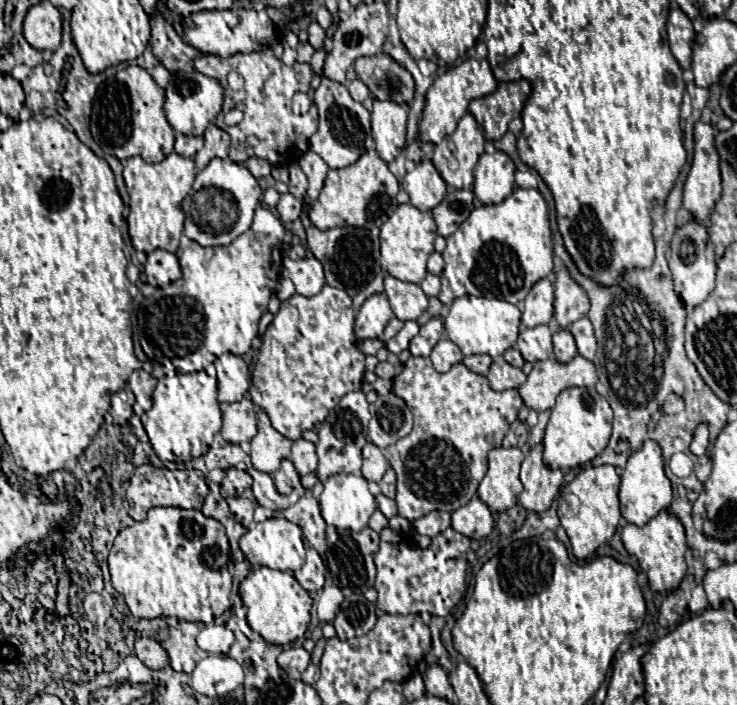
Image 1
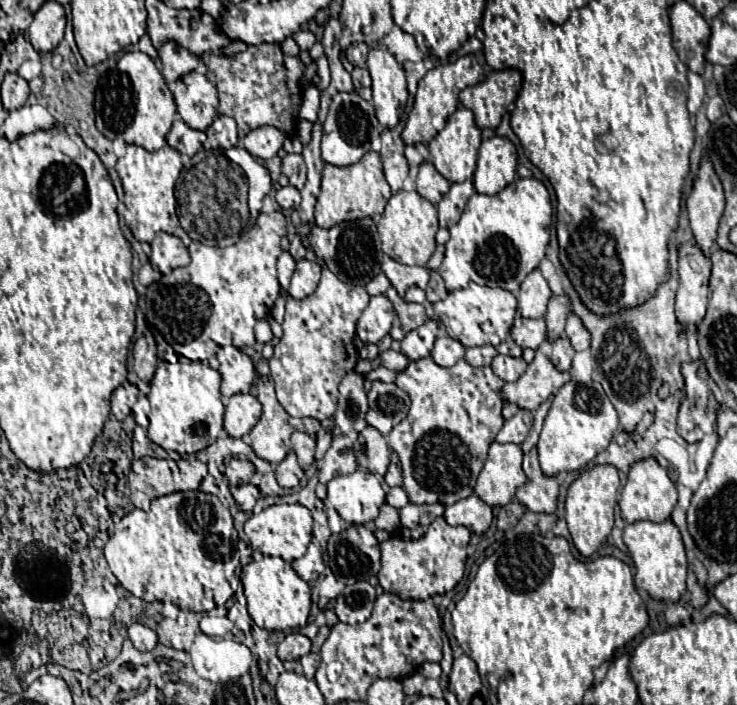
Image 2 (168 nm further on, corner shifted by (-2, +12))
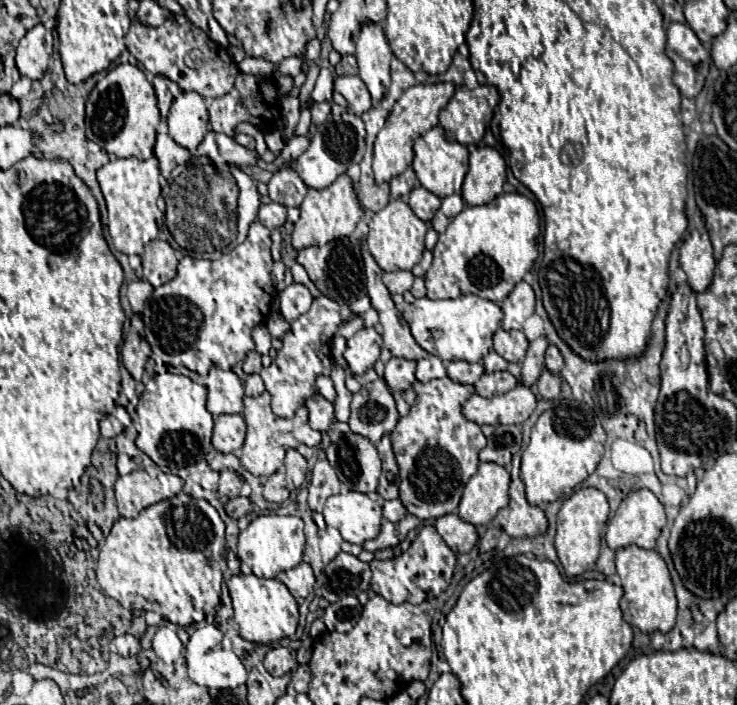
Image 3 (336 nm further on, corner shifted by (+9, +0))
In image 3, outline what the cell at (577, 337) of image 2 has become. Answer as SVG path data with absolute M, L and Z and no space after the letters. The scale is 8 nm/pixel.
M548 346L544 358L546 358L546 370L550 370L552 374L560 374L560 370L564 366L564 360L562 360L558 348L556 346Z

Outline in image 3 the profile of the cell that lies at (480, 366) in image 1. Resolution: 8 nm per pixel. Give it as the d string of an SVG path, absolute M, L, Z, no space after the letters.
M448 362L446 364L446 372L448 378L460 384L476 384L476 380L484 374L484 366L482 364L470 364L470 362Z

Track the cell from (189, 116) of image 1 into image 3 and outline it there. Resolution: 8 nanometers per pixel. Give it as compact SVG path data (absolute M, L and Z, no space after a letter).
M184 92L178 96L168 114L170 136L176 144L192 152L191 162L197 158L194 152L208 132L208 110L204 98L196 92Z

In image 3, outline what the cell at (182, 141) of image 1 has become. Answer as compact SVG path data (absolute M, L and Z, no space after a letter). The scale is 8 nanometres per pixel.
M162 122L156 134L156 144L154 144L154 156L160 162L160 172L166 180L170 180L170 172L178 166L178 164L186 164L190 160L190 152L182 146L178 146L170 136L168 136L168 128Z

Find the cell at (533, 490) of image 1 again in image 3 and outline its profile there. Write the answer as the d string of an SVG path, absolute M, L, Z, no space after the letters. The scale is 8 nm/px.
M514 478L510 484L510 504L498 512L498 524L510 538L528 538L540 536L548 528L544 510L530 506L524 494L524 484L520 478Z

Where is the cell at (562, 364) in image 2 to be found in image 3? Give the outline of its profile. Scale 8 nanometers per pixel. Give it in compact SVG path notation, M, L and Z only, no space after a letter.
M548 370L542 372L536 386L538 386L538 392L540 392L542 400L554 400L554 398L560 396L560 380Z

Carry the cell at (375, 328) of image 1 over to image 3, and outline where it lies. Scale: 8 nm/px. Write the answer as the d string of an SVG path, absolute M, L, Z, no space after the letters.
M362 328L352 338L348 338L348 346L344 352L344 360L348 362L348 370L352 376L364 376L368 368L374 366L382 350L382 336L374 328Z

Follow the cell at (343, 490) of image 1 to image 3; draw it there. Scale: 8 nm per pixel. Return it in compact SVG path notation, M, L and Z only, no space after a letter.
M342 490L330 496L324 506L324 520L336 528L346 542L362 544L376 538L382 524L382 508L362 492Z

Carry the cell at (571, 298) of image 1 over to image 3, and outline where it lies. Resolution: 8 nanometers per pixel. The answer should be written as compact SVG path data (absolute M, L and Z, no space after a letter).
M542 336L538 340L534 340L530 346L528 346L528 352L526 352L526 358L524 362L520 364L522 368L522 374L520 374L520 382L524 386L534 386L536 380L540 378L540 374L544 372L544 352L548 348L548 340Z

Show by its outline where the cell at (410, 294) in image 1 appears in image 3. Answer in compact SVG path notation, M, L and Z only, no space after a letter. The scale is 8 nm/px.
M406 270L386 272L386 274L382 276L382 282L384 282L384 286L386 286L390 292L402 294L402 292L410 290L410 286L412 286L412 282L414 282L414 274L412 274L412 272L406 272Z

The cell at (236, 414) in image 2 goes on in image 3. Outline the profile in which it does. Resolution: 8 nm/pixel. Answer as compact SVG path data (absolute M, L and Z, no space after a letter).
M222 414L214 418L214 434L212 434L212 446L218 452L234 452L244 444L246 436L246 424L240 414Z

